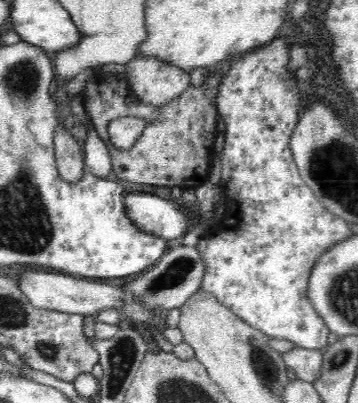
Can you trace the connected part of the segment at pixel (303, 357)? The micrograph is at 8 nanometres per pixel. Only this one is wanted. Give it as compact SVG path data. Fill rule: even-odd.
M297 347L295 350L282 353L282 357L287 368L292 369L298 379L312 383L316 382L316 378L320 378L323 354L323 350L320 349Z

